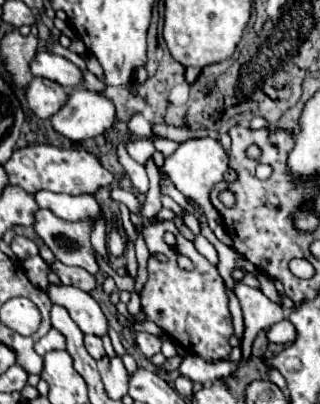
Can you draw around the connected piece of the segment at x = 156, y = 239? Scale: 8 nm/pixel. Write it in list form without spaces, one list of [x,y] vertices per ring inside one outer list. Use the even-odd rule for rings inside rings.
[[[172,220],[150,221],[144,229],[144,239],[150,249],[150,253],[158,251],[168,257],[166,263],[160,263],[156,259],[148,259],[148,283],[140,295],[142,313],[154,321],[160,329],[164,329],[176,343],[182,347],[182,351],[196,353],[204,357],[206,361],[222,361],[230,353],[228,339],[232,337],[232,315],[228,311],[228,297],[224,287],[216,287],[214,281],[206,281],[206,269],[198,267],[198,255],[194,255],[190,241],[182,239],[182,233],[176,229]],[[164,231],[172,231],[178,239],[178,253],[186,255],[194,261],[194,271],[186,271],[178,267],[176,251],[172,251],[162,235]]]

